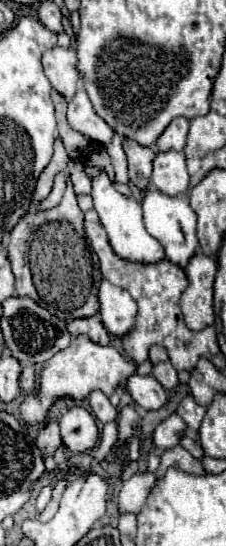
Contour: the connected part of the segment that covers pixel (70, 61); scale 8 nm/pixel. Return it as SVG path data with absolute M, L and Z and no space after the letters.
M53 47L43 53L41 63L53 89L59 91L69 101L75 95L79 87L79 79L81 79L77 73L75 51L65 47Z

